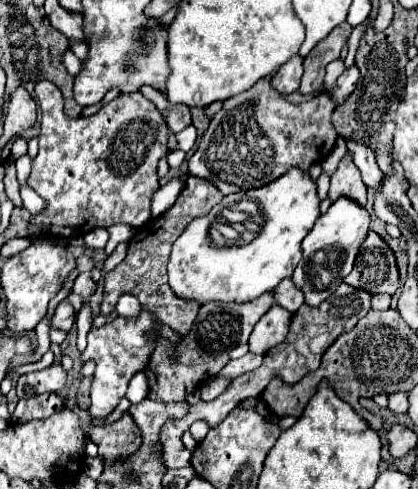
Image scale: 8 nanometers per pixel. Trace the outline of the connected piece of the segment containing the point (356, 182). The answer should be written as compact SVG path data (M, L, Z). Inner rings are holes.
M349 153L341 159L337 171L331 177L329 199L331 203L335 203L339 197L349 197L351 201L357 201L357 205L361 207L367 203L367 187L361 181L361 173L353 165Z

